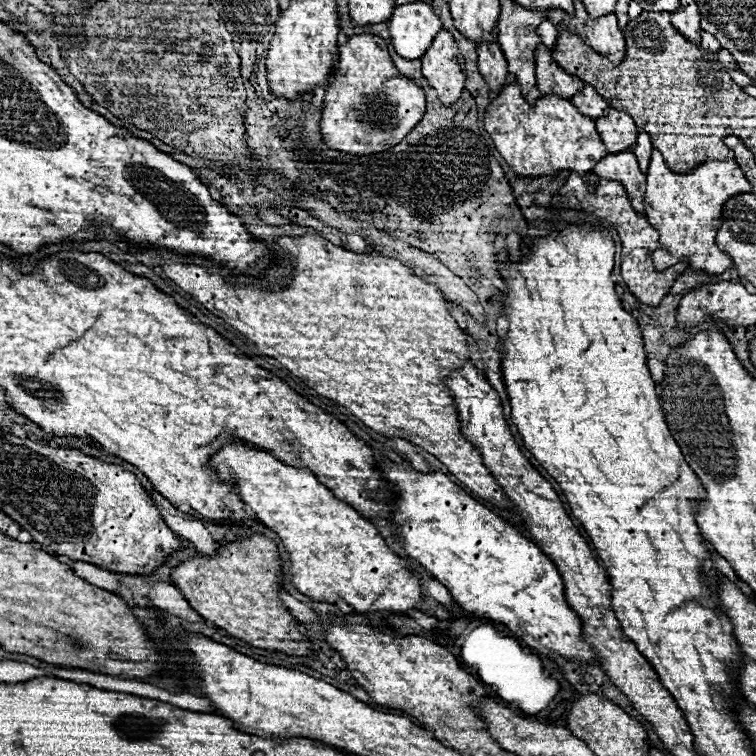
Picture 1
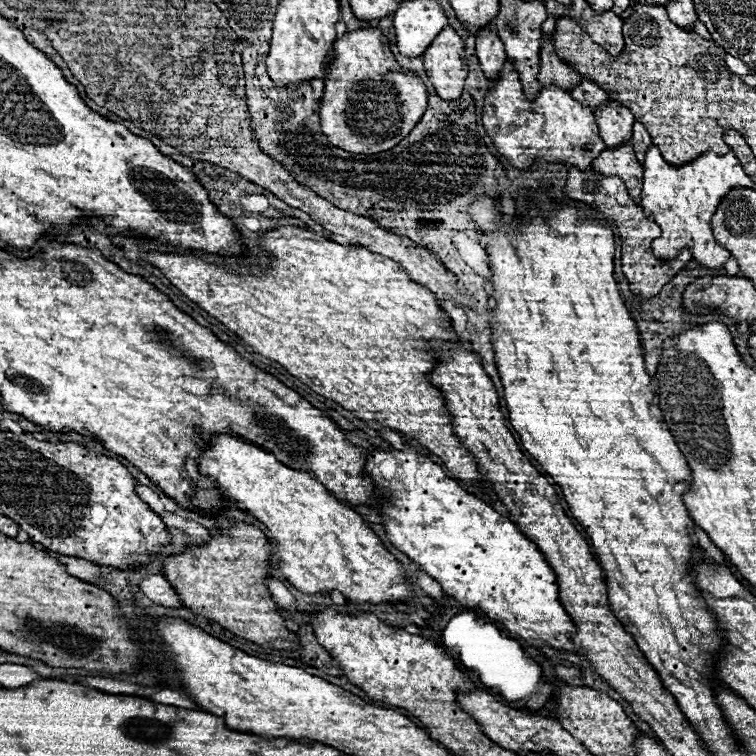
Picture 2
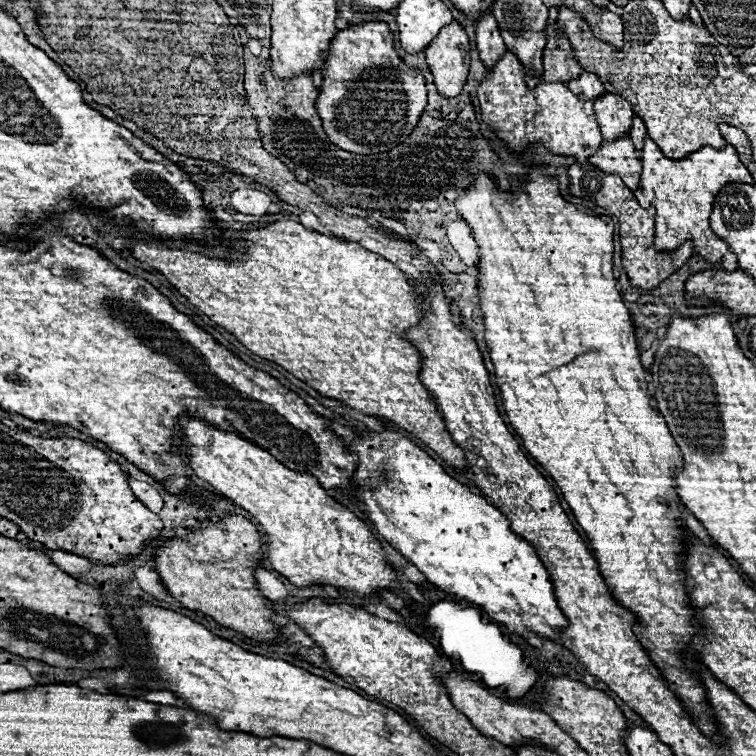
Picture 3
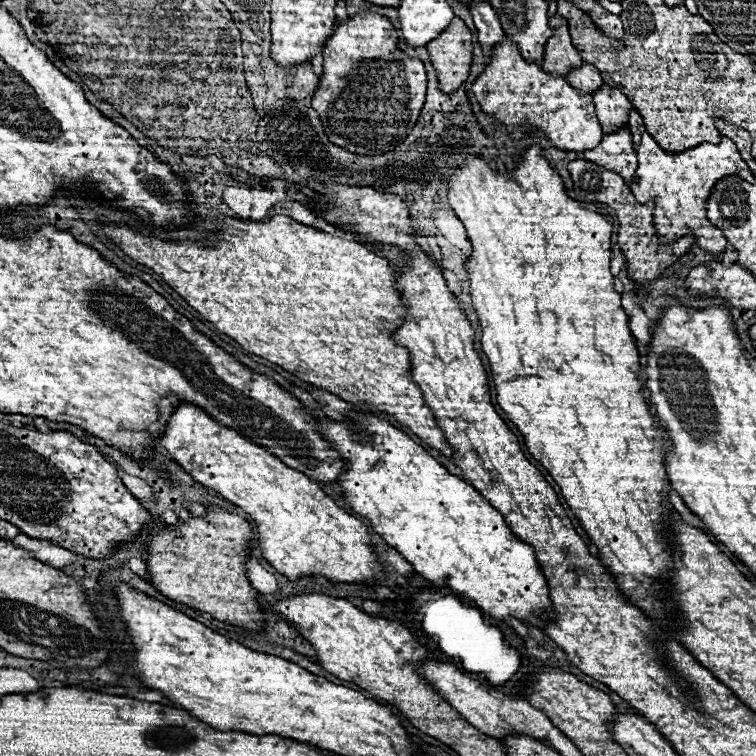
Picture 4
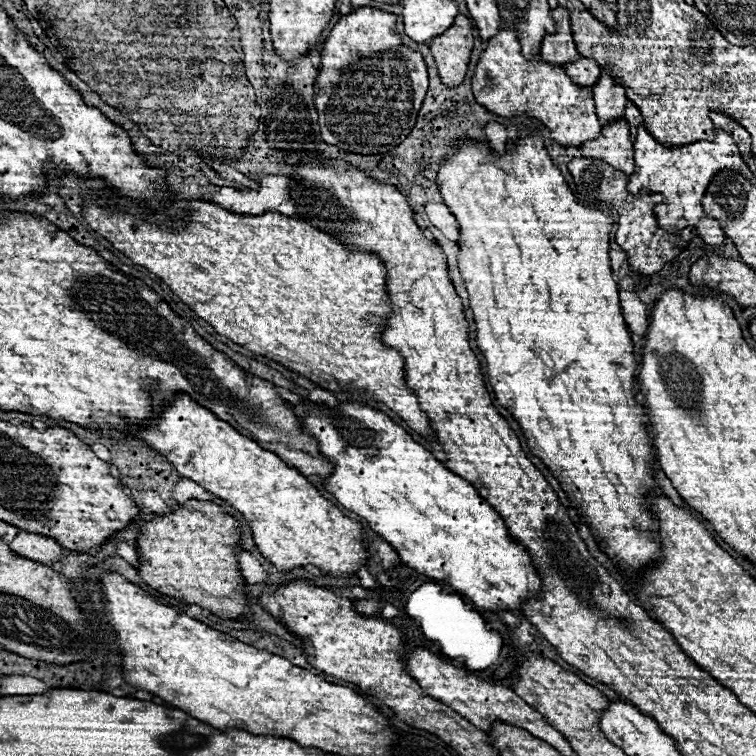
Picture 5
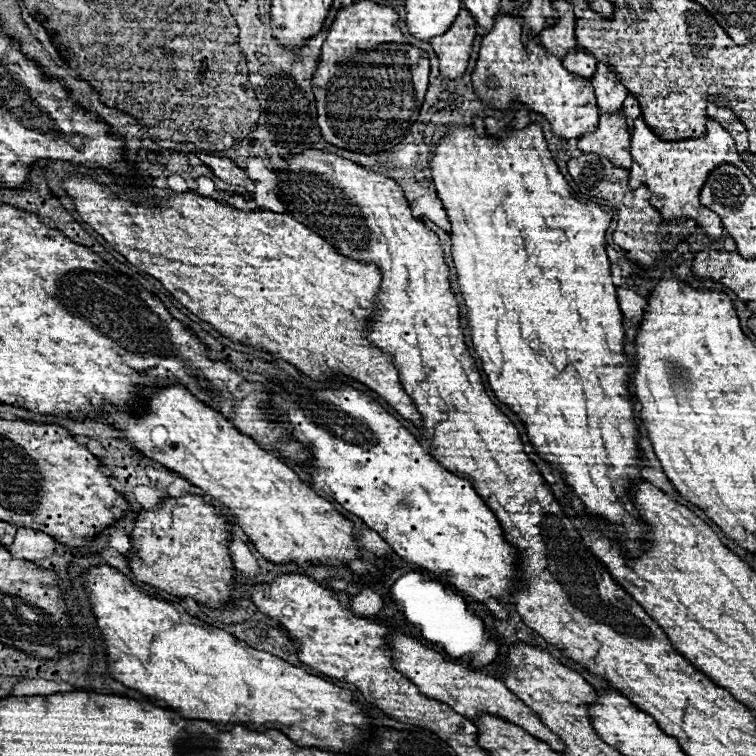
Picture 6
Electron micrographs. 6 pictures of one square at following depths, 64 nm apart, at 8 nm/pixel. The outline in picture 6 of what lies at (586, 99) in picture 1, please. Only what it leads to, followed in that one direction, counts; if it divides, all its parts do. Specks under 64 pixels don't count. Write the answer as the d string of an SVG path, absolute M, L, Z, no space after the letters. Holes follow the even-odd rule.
M582 48L568 52L562 62L564 62L566 70L570 70L582 78L592 78L592 74L596 72L596 66L598 66L598 60L592 54L586 54L586 50L582 50Z

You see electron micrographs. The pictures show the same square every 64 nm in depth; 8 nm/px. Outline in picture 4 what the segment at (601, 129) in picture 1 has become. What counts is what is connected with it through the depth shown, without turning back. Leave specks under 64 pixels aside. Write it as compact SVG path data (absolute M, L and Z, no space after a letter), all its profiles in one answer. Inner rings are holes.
M602 84L594 92L594 104L596 104L596 116L606 134L626 126L632 104L618 88L610 88L608 84Z

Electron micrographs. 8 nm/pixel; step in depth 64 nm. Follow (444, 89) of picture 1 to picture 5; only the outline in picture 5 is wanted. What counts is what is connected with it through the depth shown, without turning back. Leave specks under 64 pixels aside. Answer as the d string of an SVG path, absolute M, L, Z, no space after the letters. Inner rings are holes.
M458 14L454 24L440 36L430 40L430 50L438 66L440 80L446 86L458 86L468 70L470 52L474 44L472 22L468 16Z

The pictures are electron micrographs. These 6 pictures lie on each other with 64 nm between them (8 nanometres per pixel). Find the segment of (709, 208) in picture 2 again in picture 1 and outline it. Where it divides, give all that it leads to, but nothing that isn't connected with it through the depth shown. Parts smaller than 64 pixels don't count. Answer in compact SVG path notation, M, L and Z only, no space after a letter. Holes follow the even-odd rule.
M654 148L650 156L650 166L646 172L646 192L644 210L648 222L660 232L660 246L652 252L656 270L666 270L680 260L688 260L694 270L706 274L722 274L730 268L732 258L718 250L716 232L722 214L722 206L728 198L740 192L750 192L752 186L742 174L734 158L728 160L706 160L690 172L676 174L666 168L662 154Z

